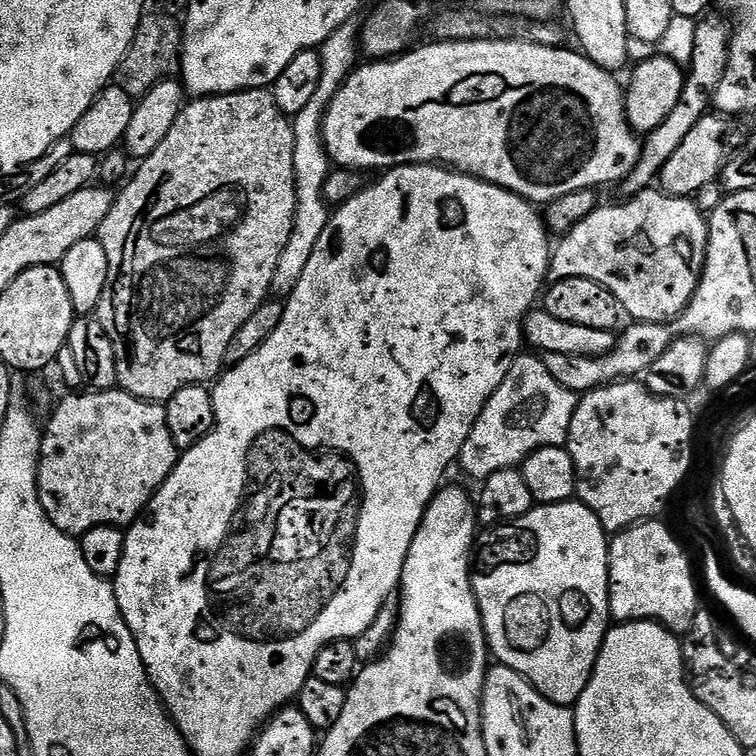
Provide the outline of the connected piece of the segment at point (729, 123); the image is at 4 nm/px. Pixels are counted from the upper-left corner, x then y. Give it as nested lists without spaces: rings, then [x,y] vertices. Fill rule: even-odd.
[[[709,114],[703,116],[690,130],[689,136],[683,140],[682,146],[670,154],[670,162],[662,166],[658,177],[659,191],[668,196],[695,197],[706,182],[714,182],[720,179],[721,172],[728,165],[729,160],[735,156],[736,151],[744,145],[746,139],[745,125],[735,116],[725,116],[723,114]],[[741,124],[741,125],[740,125]]]

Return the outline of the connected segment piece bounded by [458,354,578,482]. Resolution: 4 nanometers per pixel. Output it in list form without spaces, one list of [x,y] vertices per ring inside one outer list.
[[[521,354],[516,357],[502,386],[498,386],[498,390],[494,390],[494,394],[486,402],[474,430],[470,430],[470,438],[466,438],[462,446],[459,467],[464,467],[465,474],[473,476],[477,482],[488,480],[490,474],[498,474],[498,470],[523,465],[525,458],[540,448],[558,448],[567,445],[570,422],[574,418],[574,410],[578,403],[577,393],[566,390],[566,386],[557,382],[539,355],[528,355],[532,356]]]

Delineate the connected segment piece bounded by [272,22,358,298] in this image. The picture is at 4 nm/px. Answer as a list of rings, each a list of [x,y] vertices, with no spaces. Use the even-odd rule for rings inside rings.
[[[355,23],[342,25],[318,51],[322,62],[322,78],[318,81],[318,91],[310,98],[305,108],[291,117],[294,130],[294,186],[296,187],[296,213],[294,214],[294,230],[290,230],[290,242],[286,242],[286,250],[282,250],[282,258],[278,258],[278,270],[274,270],[272,292],[277,297],[291,296],[294,286],[306,274],[306,266],[310,262],[310,254],[314,254],[314,246],[318,246],[318,238],[322,238],[322,230],[326,230],[330,215],[330,206],[324,201],[324,186],[330,171],[328,151],[324,148],[324,115],[338,90],[352,75],[357,67],[358,28]]]

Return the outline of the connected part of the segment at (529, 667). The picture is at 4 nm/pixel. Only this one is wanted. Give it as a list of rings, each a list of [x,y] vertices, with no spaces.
[[[579,499],[533,506],[516,520],[501,522],[476,537],[472,589],[482,614],[491,655],[530,682],[555,704],[575,705],[586,690],[610,627],[608,610],[609,533]]]

